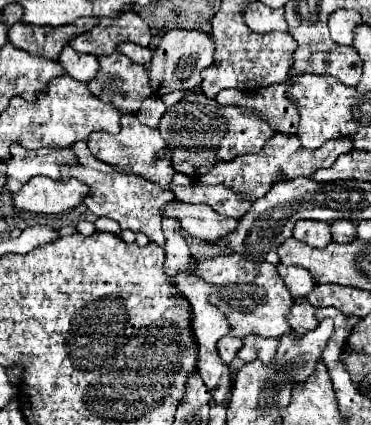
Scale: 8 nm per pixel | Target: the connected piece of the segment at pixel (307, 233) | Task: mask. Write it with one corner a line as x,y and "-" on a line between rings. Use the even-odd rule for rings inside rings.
297,221
293,227
293,237
309,247
325,247
331,241
329,223
323,221

